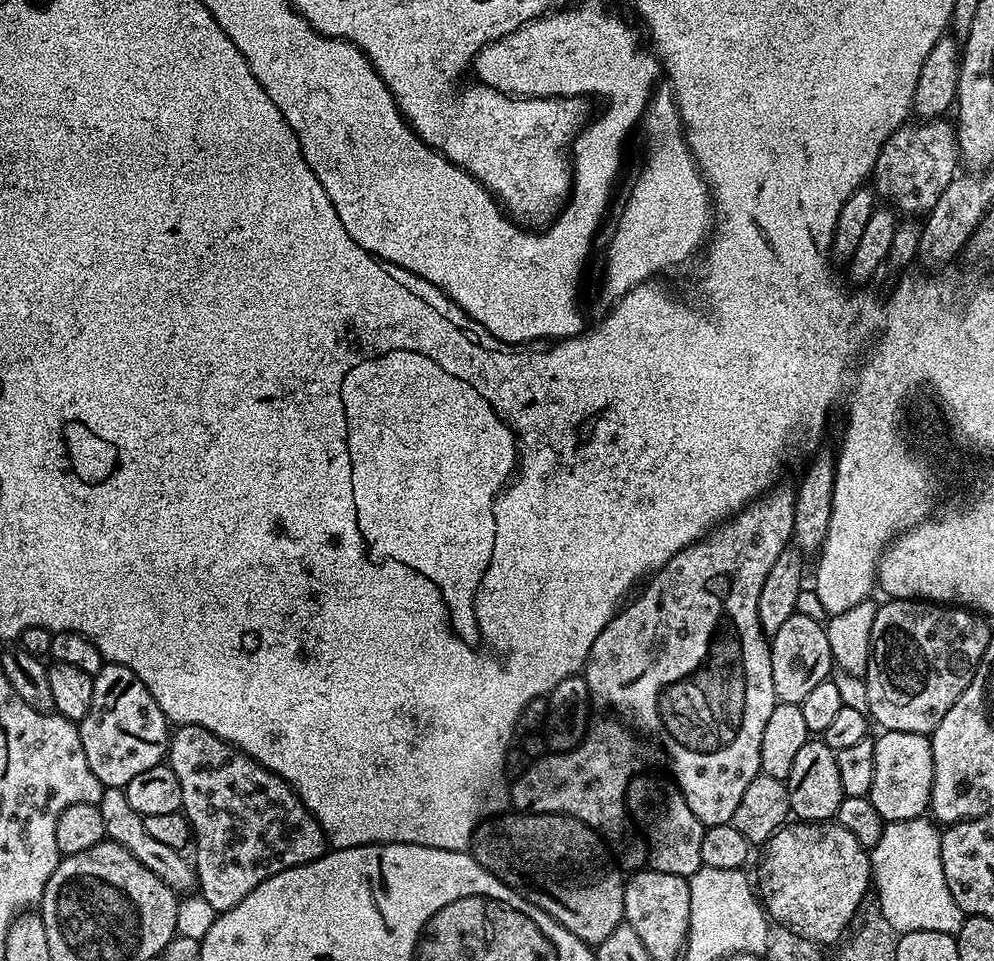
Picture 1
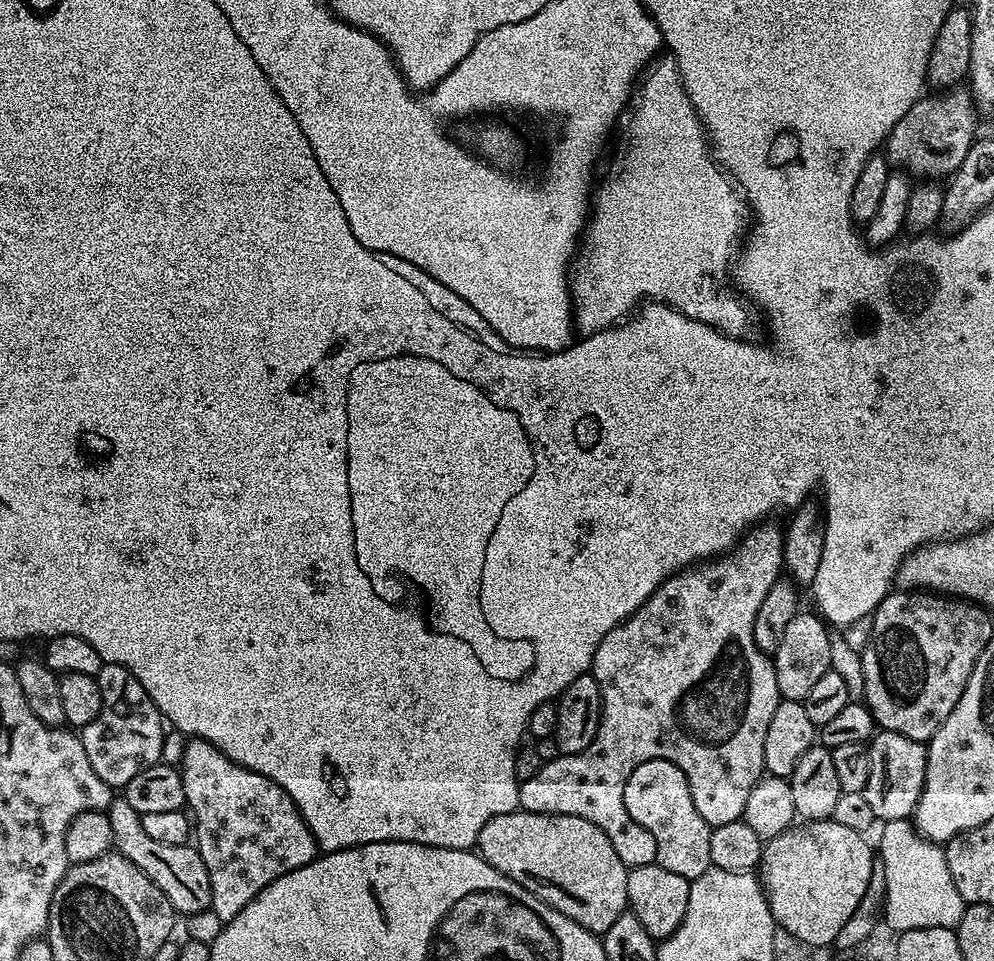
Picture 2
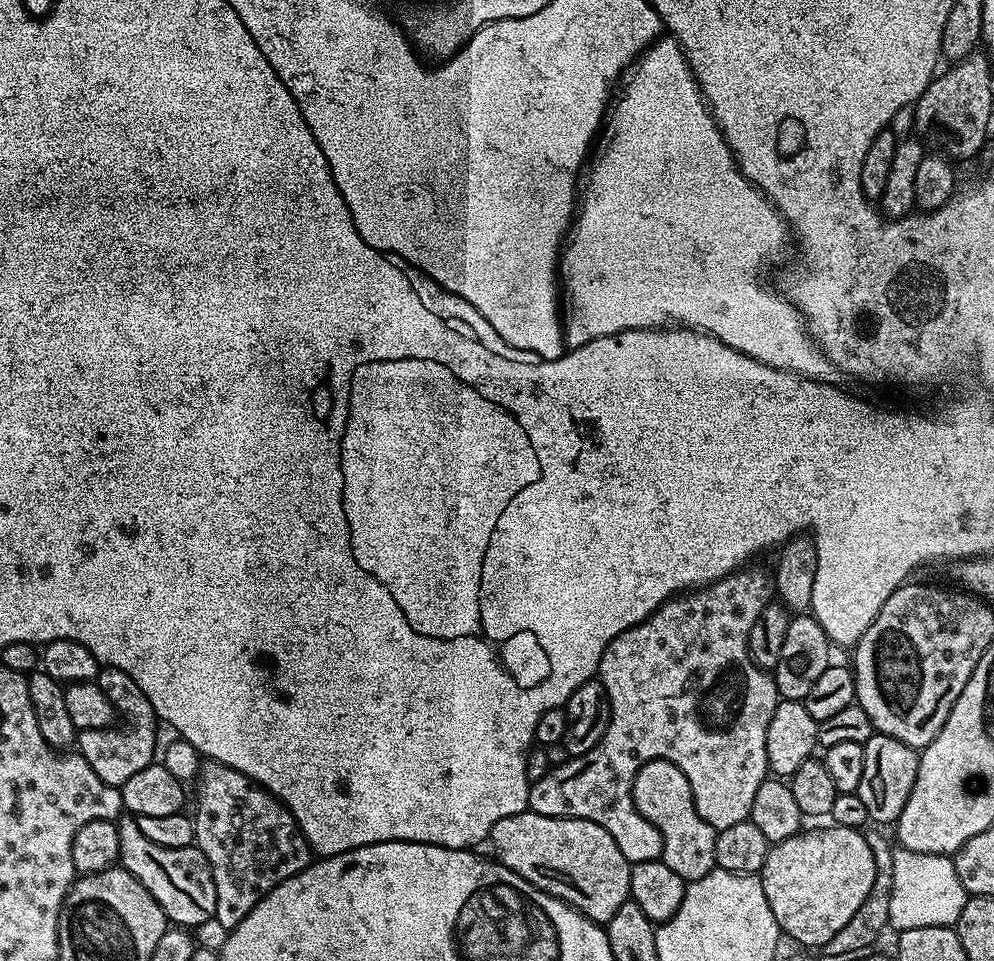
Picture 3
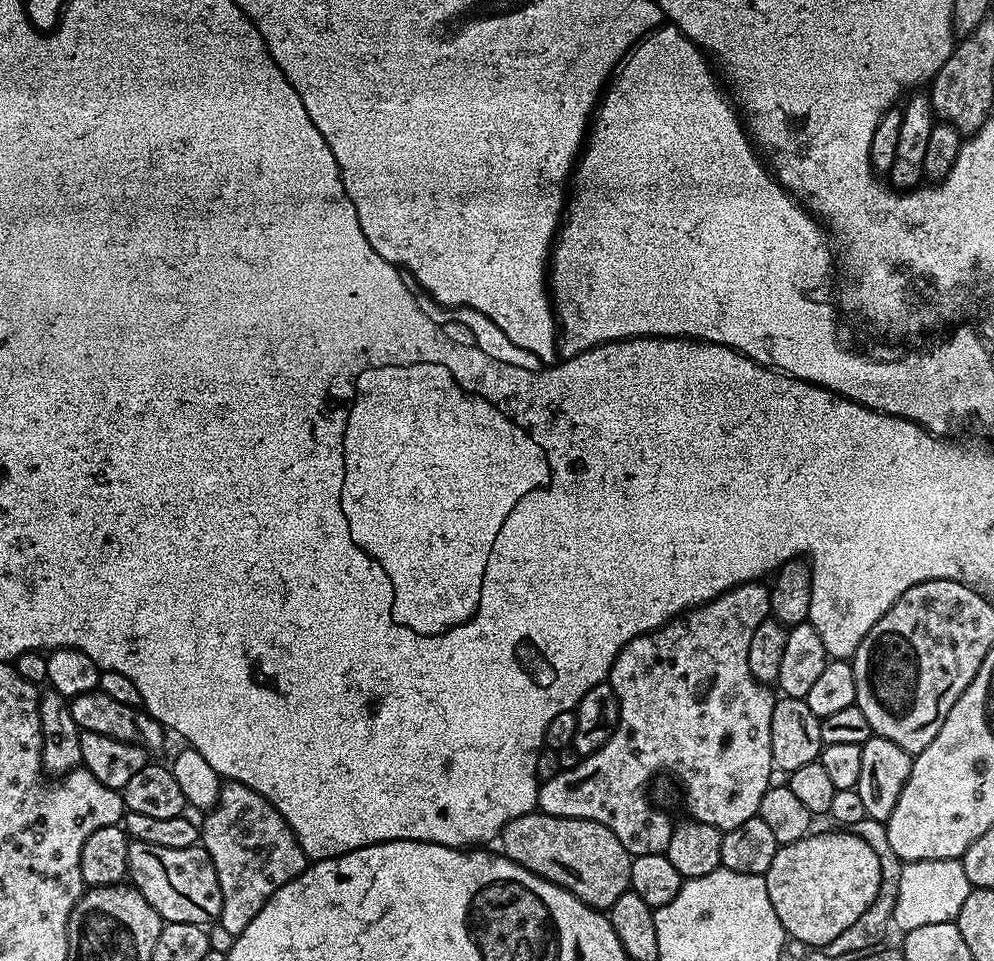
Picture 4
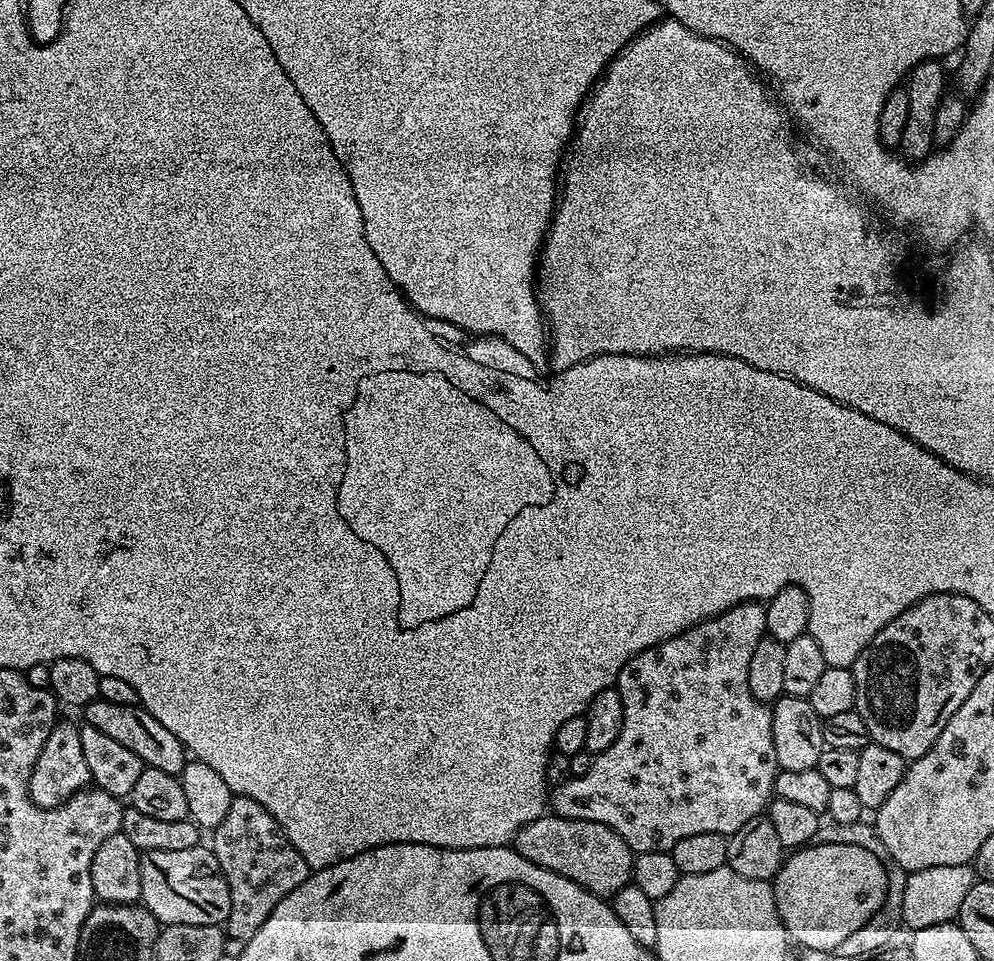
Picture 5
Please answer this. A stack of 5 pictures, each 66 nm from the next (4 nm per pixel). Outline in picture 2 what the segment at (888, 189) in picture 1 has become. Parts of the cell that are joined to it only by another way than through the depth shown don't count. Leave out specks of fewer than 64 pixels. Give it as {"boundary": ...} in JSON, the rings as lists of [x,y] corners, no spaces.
{"boundary":[[[964,86],[940,90],[932,95],[936,96],[921,96],[914,102],[914,106],[910,106],[910,110],[906,110],[906,114],[902,114],[887,138],[886,155],[895,167],[896,164],[900,167],[897,169],[907,170],[913,177],[948,178],[958,170],[958,166],[962,166],[962,162],[966,162],[966,154],[970,154],[972,145],[978,139],[978,108],[971,91]]]}

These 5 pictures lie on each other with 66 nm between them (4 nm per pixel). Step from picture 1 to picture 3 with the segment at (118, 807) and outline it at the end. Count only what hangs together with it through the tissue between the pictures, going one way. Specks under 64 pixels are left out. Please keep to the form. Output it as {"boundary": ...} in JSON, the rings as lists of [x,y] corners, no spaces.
{"boundary":[[[131,814],[121,815],[115,821],[115,826],[118,830],[119,863],[130,874],[134,874],[134,878],[138,878],[138,882],[142,882],[146,890],[150,890],[173,925],[185,930],[195,930],[202,922],[215,917],[214,874],[200,848],[158,846],[158,842],[150,842],[150,838],[146,838],[146,834],[138,830],[136,817]]]}

